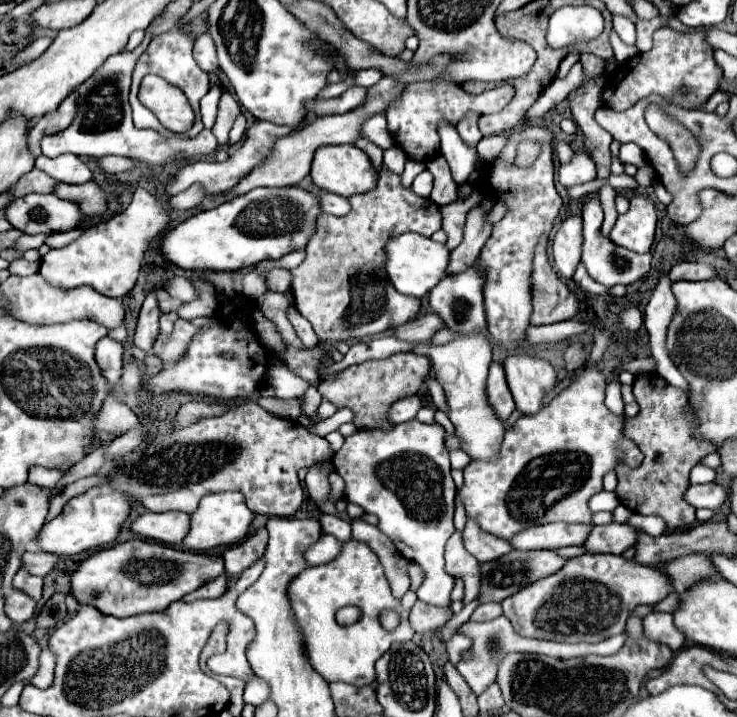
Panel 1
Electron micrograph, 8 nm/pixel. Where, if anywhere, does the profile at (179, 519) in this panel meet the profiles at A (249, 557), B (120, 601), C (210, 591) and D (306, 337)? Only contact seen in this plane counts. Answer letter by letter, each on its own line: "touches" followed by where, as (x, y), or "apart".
A: apart
B: touches (164, 543)
C: apart
D: apart

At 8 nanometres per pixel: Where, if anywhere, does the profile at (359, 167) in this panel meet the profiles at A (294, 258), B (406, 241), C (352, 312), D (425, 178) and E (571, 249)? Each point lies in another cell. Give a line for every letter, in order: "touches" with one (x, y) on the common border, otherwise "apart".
A: apart
B: apart
C: touches (374, 185)
D: apart
E: apart

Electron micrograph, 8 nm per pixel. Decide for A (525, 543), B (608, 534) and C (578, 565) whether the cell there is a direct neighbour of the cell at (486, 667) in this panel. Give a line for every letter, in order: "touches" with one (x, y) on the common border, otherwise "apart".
A: apart
B: apart
C: touches (555, 640)

